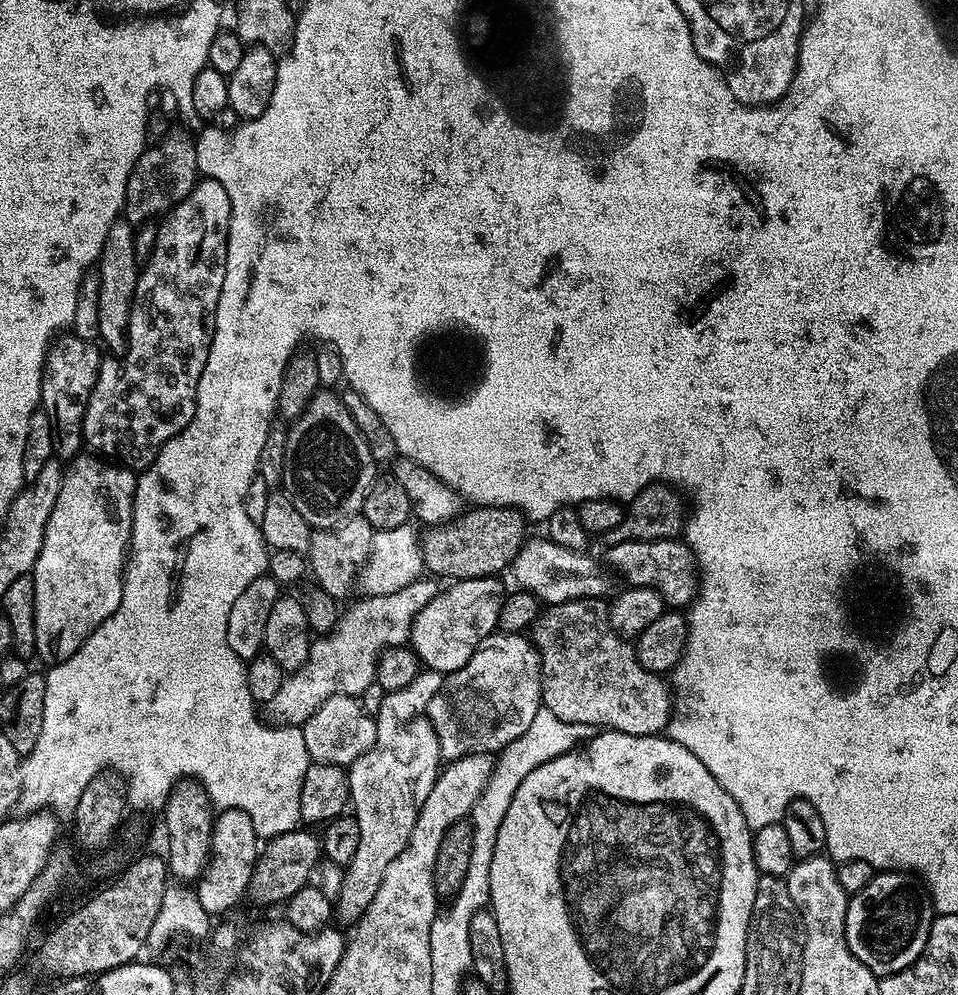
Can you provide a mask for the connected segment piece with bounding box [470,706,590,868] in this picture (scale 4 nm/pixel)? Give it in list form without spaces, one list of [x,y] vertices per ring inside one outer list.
[[[542,706],[538,714],[534,714],[534,722],[530,722],[526,734],[513,740],[499,753],[487,786],[482,790],[478,802],[474,802],[470,813],[470,823],[474,830],[474,850],[470,854],[470,868],[490,868],[490,862],[494,858],[494,842],[498,838],[498,826],[502,826],[502,818],[506,818],[506,810],[510,810],[510,802],[514,802],[514,794],[518,794],[522,778],[526,778],[530,770],[538,770],[538,766],[566,754],[571,748],[580,747],[589,736],[589,729],[583,724],[562,722],[562,718],[550,714],[548,708]]]

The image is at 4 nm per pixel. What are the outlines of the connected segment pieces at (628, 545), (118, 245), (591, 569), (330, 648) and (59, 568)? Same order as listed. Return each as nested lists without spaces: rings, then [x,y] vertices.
[[[683,539],[631,540],[618,542],[607,549],[607,563],[618,568],[634,588],[652,588],[672,610],[684,610],[691,605],[700,591],[700,565],[696,555]]]
[[[120,218],[110,228],[106,236],[106,246],[98,261],[98,340],[105,349],[109,348],[113,357],[119,358],[128,349],[128,327],[130,326],[130,310],[134,302],[134,290],[138,286],[141,266],[134,258],[135,231],[133,225]]]
[[[547,538],[529,539],[512,559],[510,573],[517,580],[519,587],[526,592],[533,592],[545,605],[565,604],[571,600],[594,600],[607,597],[612,580],[608,577],[609,569],[592,557],[588,552],[566,550]]]
[[[421,578],[410,582],[410,586],[402,586],[402,590],[394,590],[394,594],[382,594],[381,596],[365,595],[352,609],[341,615],[340,623],[333,632],[328,633],[312,641],[312,649],[308,655],[308,661],[297,672],[285,675],[282,682],[282,690],[274,694],[270,705],[271,719],[284,726],[300,726],[309,720],[332,696],[363,697],[363,692],[368,687],[376,684],[376,668],[380,662],[380,656],[390,648],[403,648],[411,641],[412,624],[416,621],[416,615],[433,600],[438,593],[437,581],[432,578]]]
[[[81,454],[67,465],[62,490],[58,490],[58,502],[54,502],[50,522],[46,522],[42,554],[38,554],[38,562],[30,573],[34,582],[34,606],[31,611],[36,615],[36,652],[47,662],[59,662],[74,655],[89,634],[106,622],[106,618],[118,610],[118,602],[122,602],[124,566],[132,538],[132,503],[136,481],[133,469],[117,466],[92,454]]]

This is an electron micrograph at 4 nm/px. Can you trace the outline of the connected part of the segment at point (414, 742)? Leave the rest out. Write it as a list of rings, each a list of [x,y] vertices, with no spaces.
[[[422,670],[416,676],[414,682],[410,682],[410,686],[406,686],[397,692],[387,693],[383,697],[384,701],[380,704],[380,713],[375,713],[374,719],[376,722],[376,741],[370,750],[366,750],[366,754],[362,754],[352,765],[347,769],[346,775],[348,777],[348,791],[350,793],[350,808],[358,822],[358,830],[360,837],[358,838],[358,850],[354,854],[354,858],[343,869],[344,881],[340,884],[340,904],[338,900],[338,912],[344,916],[349,916],[352,922],[360,919],[364,910],[370,906],[370,902],[374,898],[374,894],[378,890],[378,886],[382,886],[382,874],[386,874],[386,866],[390,866],[390,862],[394,862],[394,858],[398,858],[398,854],[402,854],[402,850],[406,846],[406,842],[410,838],[410,830],[414,830],[414,822],[418,822],[418,810],[422,810],[422,802],[426,802],[426,797],[429,796],[430,790],[434,786],[436,777],[440,775],[442,767],[442,753],[440,751],[440,742],[438,734],[431,720],[428,719],[428,703],[435,695],[440,693],[441,688],[444,686],[445,677],[441,673],[433,672],[431,670]]]

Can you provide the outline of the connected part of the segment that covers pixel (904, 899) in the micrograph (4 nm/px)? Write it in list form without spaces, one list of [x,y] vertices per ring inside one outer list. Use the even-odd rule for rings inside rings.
[[[880,870],[862,890],[851,893],[846,910],[846,942],[877,978],[901,972],[922,954],[934,919],[932,897],[907,870]]]

